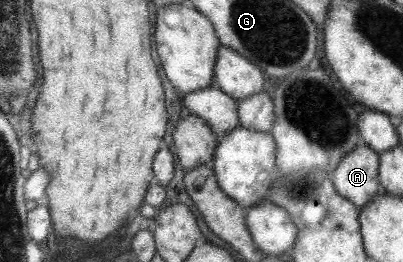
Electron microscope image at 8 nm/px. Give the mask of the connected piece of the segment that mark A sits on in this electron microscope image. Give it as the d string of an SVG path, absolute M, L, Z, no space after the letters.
M356 145L329 174L336 193L357 209L362 209L381 192L379 154L368 146Z

